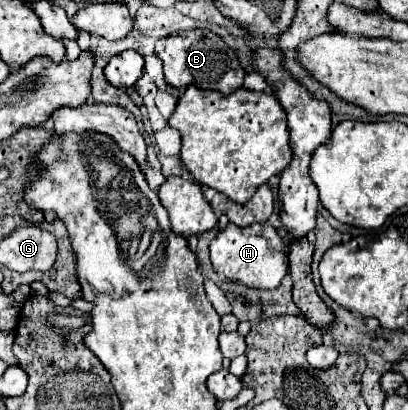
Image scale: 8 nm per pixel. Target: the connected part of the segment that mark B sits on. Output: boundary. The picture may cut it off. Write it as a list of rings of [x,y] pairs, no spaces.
[[[188,30],[182,34],[166,36],[156,42],[156,56],[164,62],[164,76],[166,82],[174,88],[186,88],[190,84],[206,90],[216,90],[222,96],[230,94],[232,90],[242,88],[244,82],[244,68],[238,62],[234,50],[230,50],[222,38],[212,34],[210,30]]]

